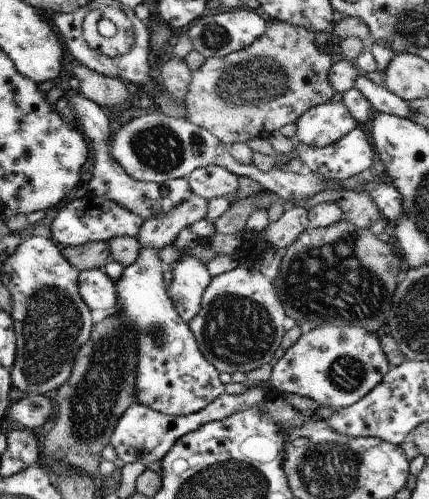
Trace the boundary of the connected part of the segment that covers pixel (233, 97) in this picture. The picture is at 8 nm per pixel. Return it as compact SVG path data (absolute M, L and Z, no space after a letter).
M272 20L265 33L251 45L226 55L207 58L197 70L192 71L191 83L185 103L188 119L215 135L223 145L230 147L235 142L246 142L257 135L268 136L289 123L296 121L311 107L327 103L333 97L330 69L333 59L327 49L319 49L315 32L306 27Z

